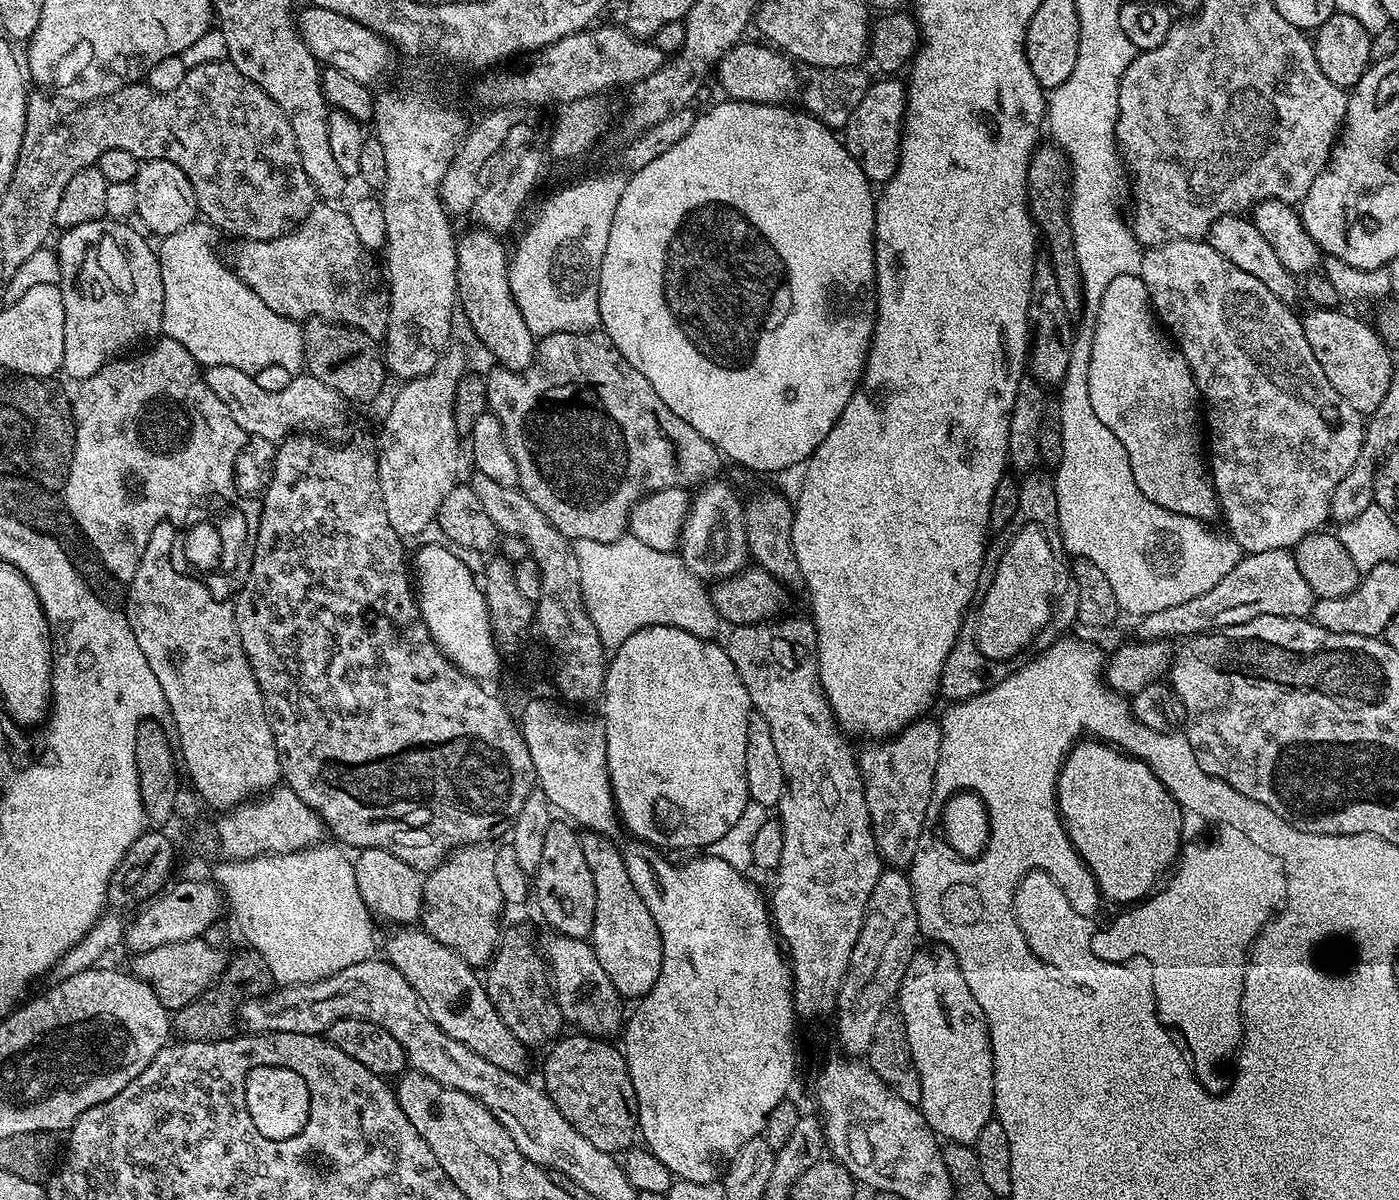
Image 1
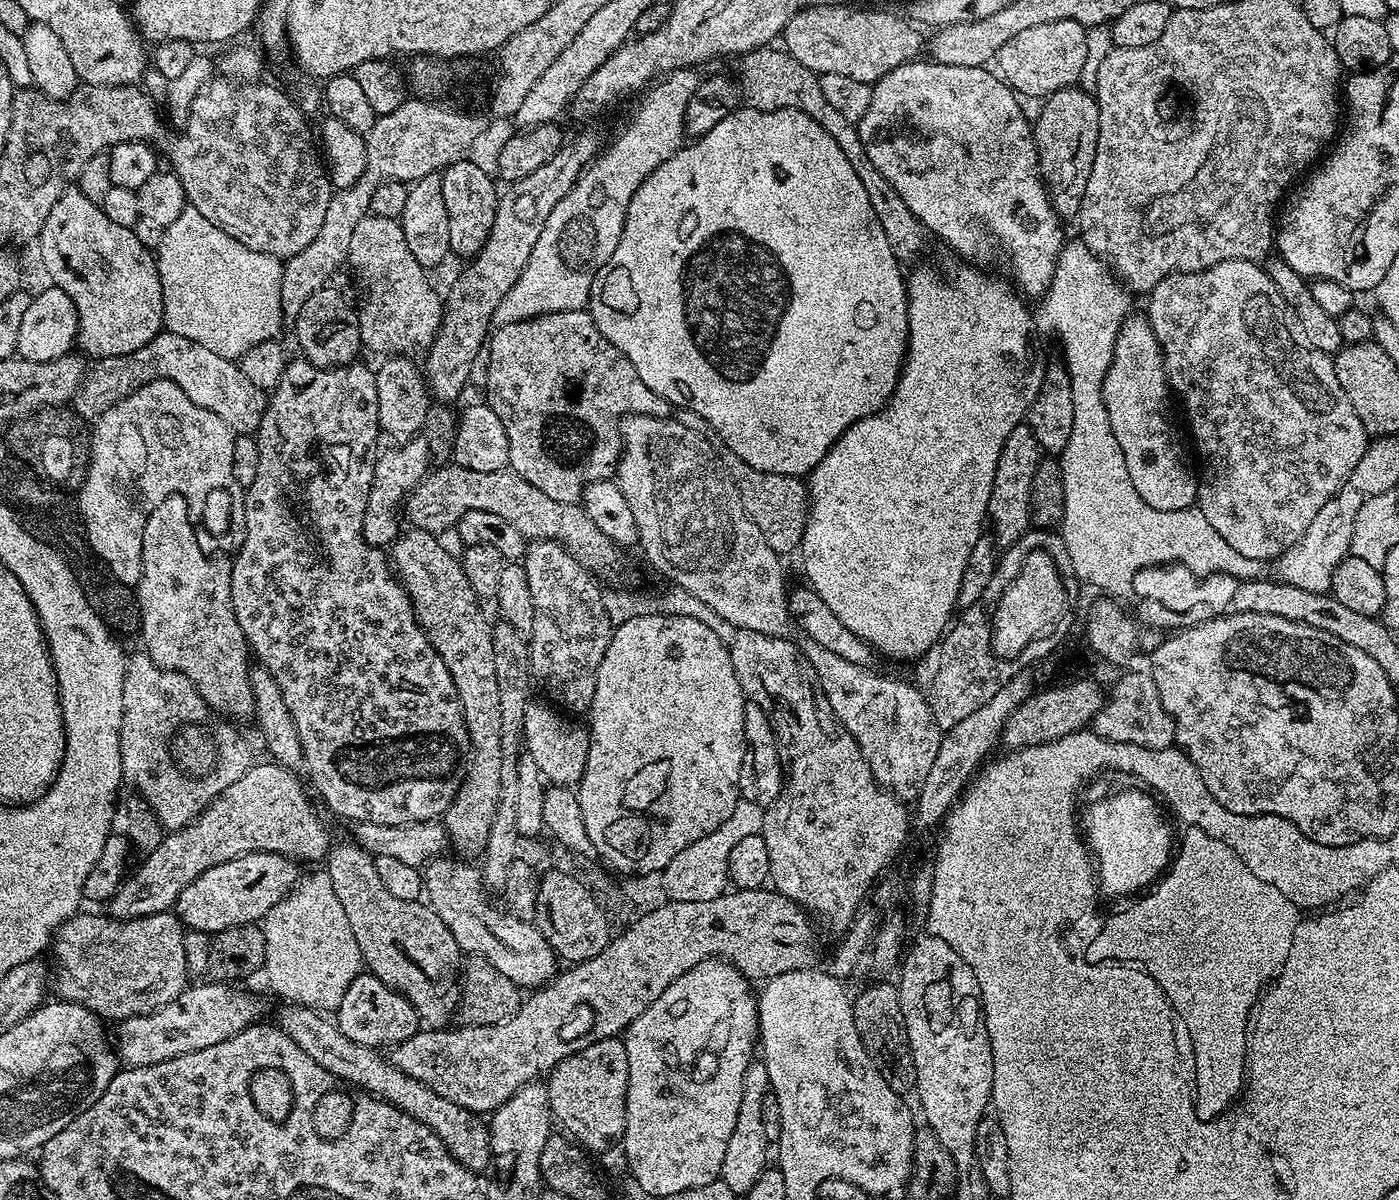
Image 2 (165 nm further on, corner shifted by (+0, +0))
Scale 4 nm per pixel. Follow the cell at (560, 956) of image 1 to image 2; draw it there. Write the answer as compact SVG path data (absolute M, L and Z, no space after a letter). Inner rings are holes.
M448 859L433 860L423 869L424 892L427 903L431 904L438 914L438 918L442 918L442 922L446 922L450 934L454 934L454 942L458 942L461 953L486 958L486 962L490 962L490 966L494 966L494 970L506 974L506 978L510 978L510 982L514 982L521 990L537 990L544 987L558 972L558 967L556 968L558 957L556 951L550 946L550 942L546 942L546 938L533 921L518 918L512 912L501 907L499 903L497 903L498 905L488 904L490 892L484 886L479 867L471 868L468 865L471 863L461 862L459 859L456 859L457 861Z

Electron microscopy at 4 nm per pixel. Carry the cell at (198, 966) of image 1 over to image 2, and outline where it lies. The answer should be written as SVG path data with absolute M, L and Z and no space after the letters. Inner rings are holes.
M175 911L159 912L133 920L114 920L107 914L84 915L71 916L54 937L56 964L60 967L54 972L54 992L59 999L86 1006L107 1021L123 1022L132 1016L145 1016L174 1002L174 998L178 998L189 987L186 928Z

